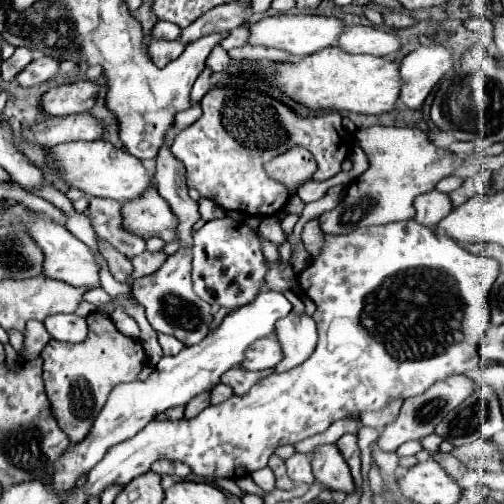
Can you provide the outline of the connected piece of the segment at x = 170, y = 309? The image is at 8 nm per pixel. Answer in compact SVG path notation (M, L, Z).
M182 245L174 255L170 255L164 265L150 273L148 277L136 279L132 285L132 295L138 299L140 305L146 309L146 317L154 331L174 335L184 345L198 345L208 335L208 321L210 321L210 305L202 301L194 289L190 279L192 269L192 251L190 247Z

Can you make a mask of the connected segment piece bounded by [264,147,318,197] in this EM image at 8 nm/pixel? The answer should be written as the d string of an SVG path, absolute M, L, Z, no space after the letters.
M292 147L284 155L268 161L264 165L264 169L272 179L276 179L278 183L286 185L290 197L294 197L296 189L300 185L304 185L306 181L310 181L312 173L316 173L318 167L316 167L314 157L306 149Z

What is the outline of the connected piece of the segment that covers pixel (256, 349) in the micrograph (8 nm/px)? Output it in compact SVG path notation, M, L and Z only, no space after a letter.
M270 335L270 337L264 337L264 339L256 341L254 345L250 345L242 365L246 369L260 371L266 367L276 367L282 361L282 357L284 357L284 353L282 353L278 339L274 335Z

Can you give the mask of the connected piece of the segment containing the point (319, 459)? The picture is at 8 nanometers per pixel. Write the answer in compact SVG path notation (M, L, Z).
M320 445L312 451L312 469L316 481L328 485L334 491L352 493L354 481L350 477L350 467L342 459L342 453L336 445Z

